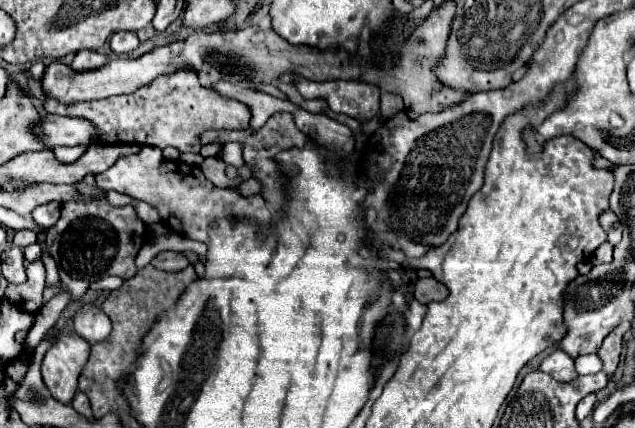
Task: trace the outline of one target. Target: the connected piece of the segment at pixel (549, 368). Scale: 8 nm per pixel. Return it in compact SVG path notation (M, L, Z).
M555 350L551 356L547 356L543 360L541 362L541 372L551 374L559 382L571 382L571 380L577 378L573 358L569 354L565 354L563 350Z

